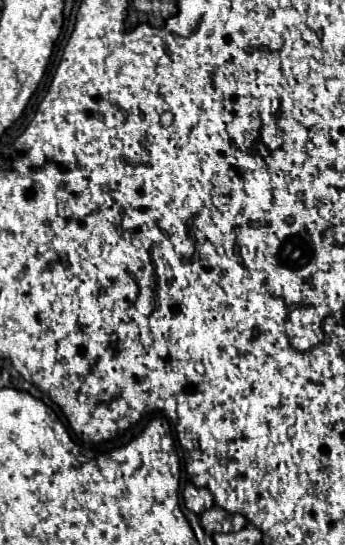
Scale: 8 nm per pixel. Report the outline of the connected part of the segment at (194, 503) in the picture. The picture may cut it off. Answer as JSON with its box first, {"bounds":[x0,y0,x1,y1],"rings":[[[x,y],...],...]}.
{"bounds":[182,485,214,515],"rings":[[[186,485],[182,497],[184,497],[184,505],[186,505],[186,509],[194,511],[196,515],[208,511],[208,507],[214,505],[214,497],[212,497],[212,493],[210,493],[208,489],[204,489],[204,487],[198,489],[198,487],[194,487],[194,485]]]}

